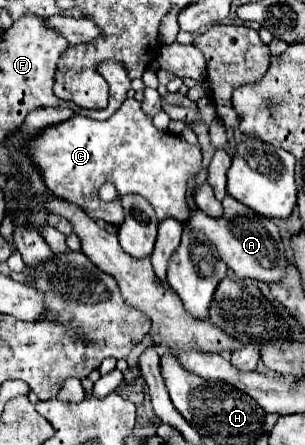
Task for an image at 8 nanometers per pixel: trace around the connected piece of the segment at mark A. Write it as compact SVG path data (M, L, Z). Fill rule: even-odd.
M227 195L223 199L223 215L217 219L205 215L203 211L197 211L191 217L191 227L205 231L207 239L217 247L219 257L227 263L229 269L233 269L237 277L241 279L249 277L249 279L273 283L273 281L281 281L281 277L285 275L287 255L277 225L271 219L245 207L243 203L235 201L233 197Z

